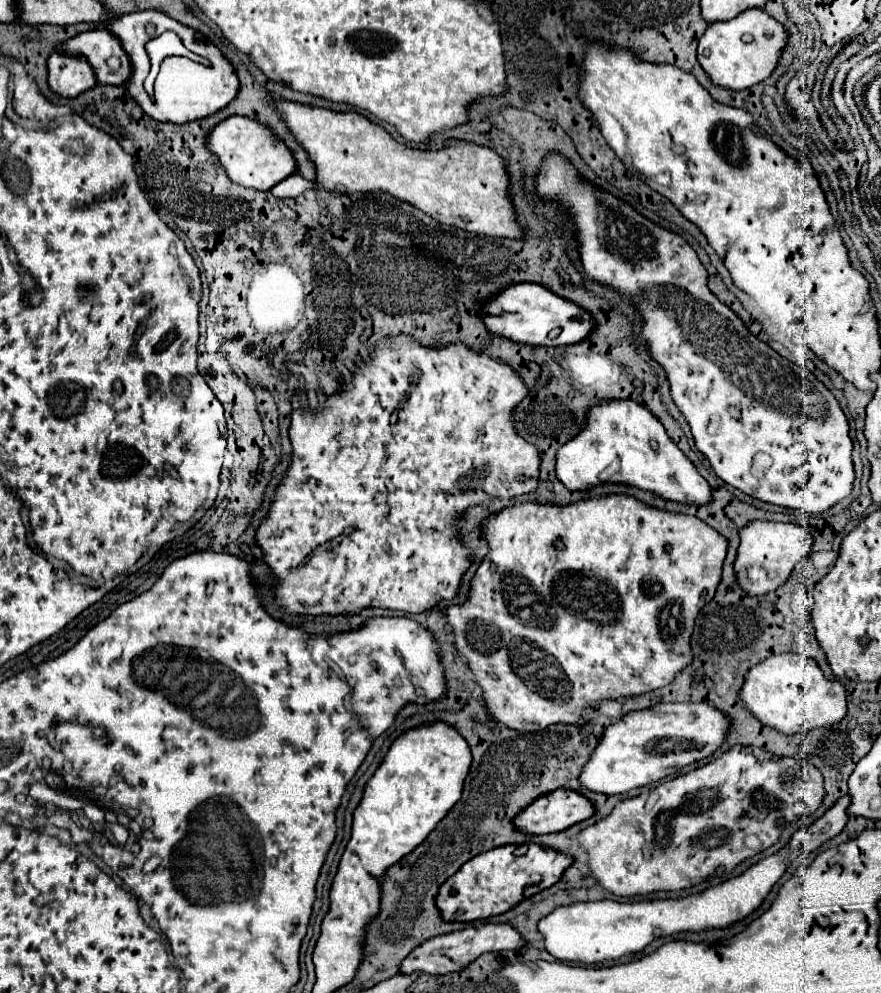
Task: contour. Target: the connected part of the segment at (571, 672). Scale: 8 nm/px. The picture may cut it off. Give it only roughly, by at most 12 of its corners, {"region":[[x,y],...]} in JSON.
{"region":[[522,501],[446,607],[486,711],[580,723],[692,659],[728,541]]}

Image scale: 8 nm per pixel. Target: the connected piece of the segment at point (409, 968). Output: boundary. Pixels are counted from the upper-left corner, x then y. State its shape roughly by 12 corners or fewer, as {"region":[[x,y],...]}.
{"region":[[504,925],[436,935],[410,951],[400,973],[444,975],[488,951],[520,949]]}

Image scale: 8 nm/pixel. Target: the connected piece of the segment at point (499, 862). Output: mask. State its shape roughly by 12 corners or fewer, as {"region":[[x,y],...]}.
{"region":[[496,847],[440,885],[444,921],[500,915],[550,885],[570,857]]}

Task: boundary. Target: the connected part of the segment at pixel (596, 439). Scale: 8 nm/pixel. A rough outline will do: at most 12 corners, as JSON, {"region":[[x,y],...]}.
{"region":[[604,399],[556,455],[572,491],[618,481],[680,503],[710,485],[632,399]]}

